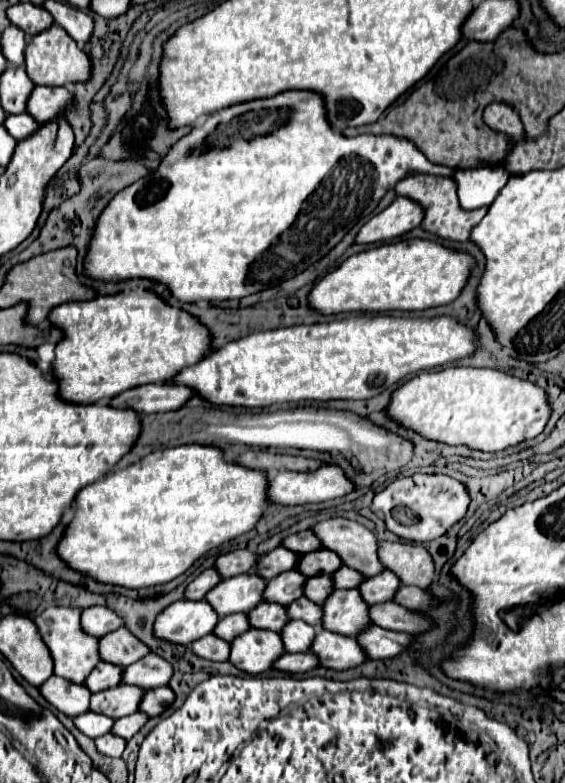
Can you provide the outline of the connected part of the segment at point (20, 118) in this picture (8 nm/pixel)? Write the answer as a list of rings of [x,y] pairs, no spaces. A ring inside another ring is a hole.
[[[8,114],[2,126],[8,130],[12,138],[20,140],[20,138],[28,138],[28,134],[36,130],[38,122],[34,122],[34,118],[28,118],[28,114]]]

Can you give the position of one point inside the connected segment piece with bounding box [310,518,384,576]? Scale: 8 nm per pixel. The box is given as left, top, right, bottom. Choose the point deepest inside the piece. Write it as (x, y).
(355, 545)

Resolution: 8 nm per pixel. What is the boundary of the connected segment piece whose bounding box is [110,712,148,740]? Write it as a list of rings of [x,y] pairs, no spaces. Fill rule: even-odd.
[[[136,712],[136,714],[130,714],[130,716],[124,716],[124,718],[116,720],[110,732],[124,738],[124,740],[130,740],[146,722],[148,722],[148,716]]]

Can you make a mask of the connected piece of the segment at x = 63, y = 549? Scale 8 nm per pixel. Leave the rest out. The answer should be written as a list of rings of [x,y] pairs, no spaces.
[[[188,444],[156,450],[104,480],[88,484],[76,494],[76,512],[56,546],[56,554],[68,568],[102,584],[124,588],[166,584],[186,572],[210,548],[234,540],[256,526],[268,504],[264,498],[264,482],[266,474],[256,474],[256,470],[226,462],[220,448],[214,446]]]

